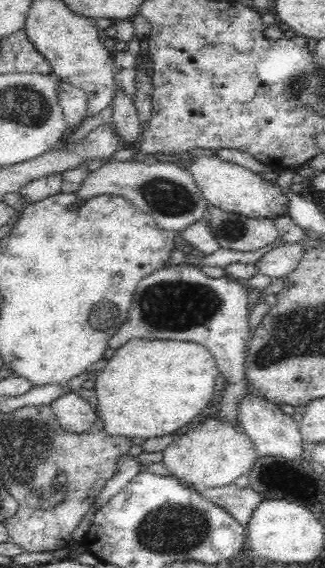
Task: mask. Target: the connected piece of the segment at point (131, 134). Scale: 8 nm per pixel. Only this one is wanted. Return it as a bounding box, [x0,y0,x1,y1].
[111,90,142,145]

